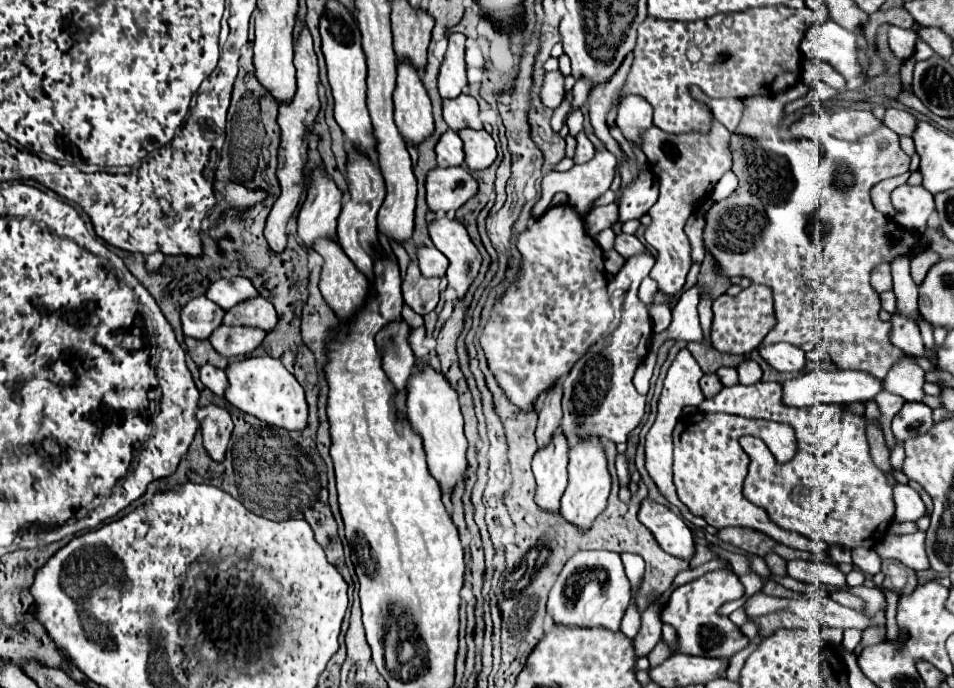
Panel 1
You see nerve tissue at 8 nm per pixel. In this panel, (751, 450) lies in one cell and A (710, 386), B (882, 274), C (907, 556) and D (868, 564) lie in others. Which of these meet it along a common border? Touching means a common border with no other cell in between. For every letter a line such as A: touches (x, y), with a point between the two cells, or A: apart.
A: touches (715, 394)
B: apart
C: touches (880, 540)
D: touches (862, 547)

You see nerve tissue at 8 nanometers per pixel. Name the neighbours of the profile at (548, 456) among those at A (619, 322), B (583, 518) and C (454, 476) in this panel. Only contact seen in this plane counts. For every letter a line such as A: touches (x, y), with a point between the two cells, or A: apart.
A: touches (565, 436)
B: touches (567, 476)
C: apart

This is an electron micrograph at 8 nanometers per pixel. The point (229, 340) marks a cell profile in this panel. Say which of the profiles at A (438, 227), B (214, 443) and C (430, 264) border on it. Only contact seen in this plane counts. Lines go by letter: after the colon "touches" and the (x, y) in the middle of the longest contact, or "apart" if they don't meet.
A: apart
B: apart
C: apart

